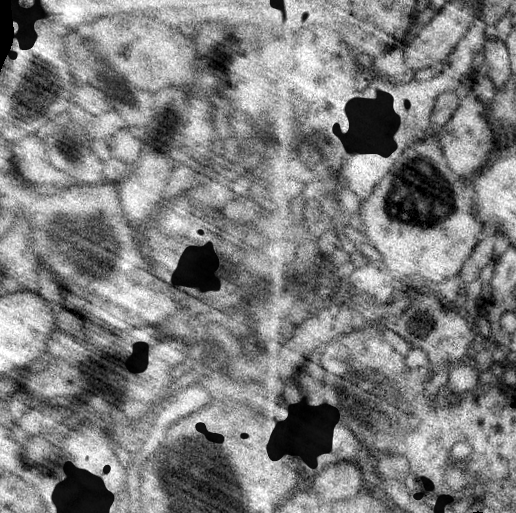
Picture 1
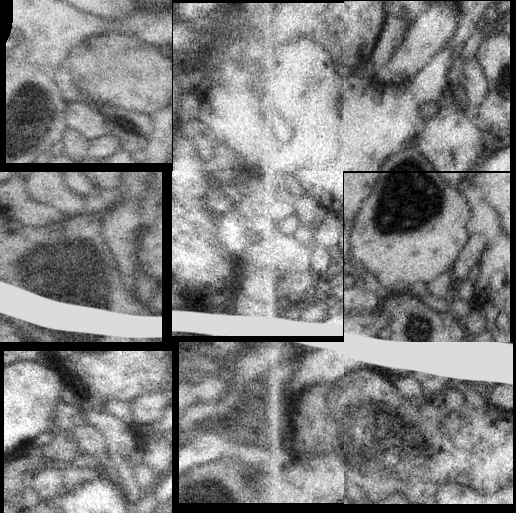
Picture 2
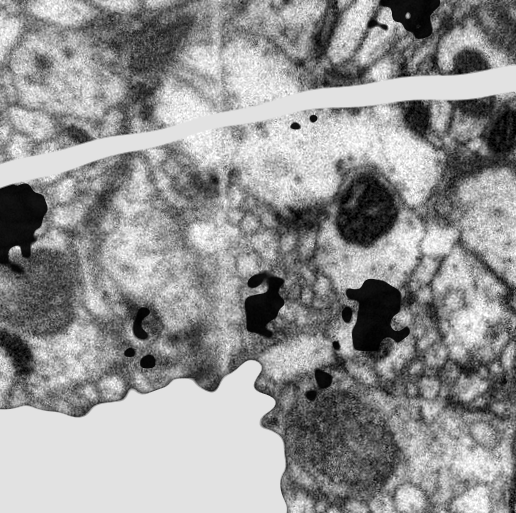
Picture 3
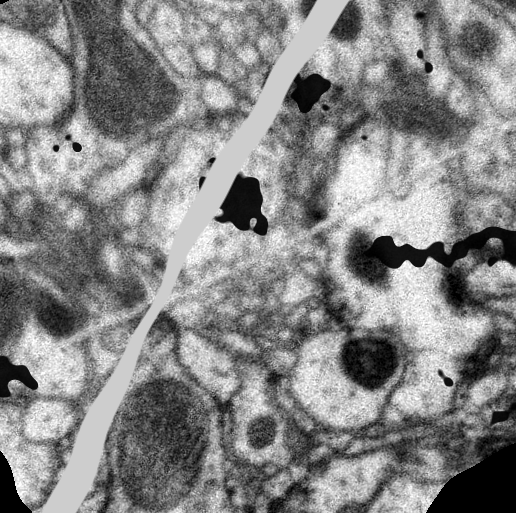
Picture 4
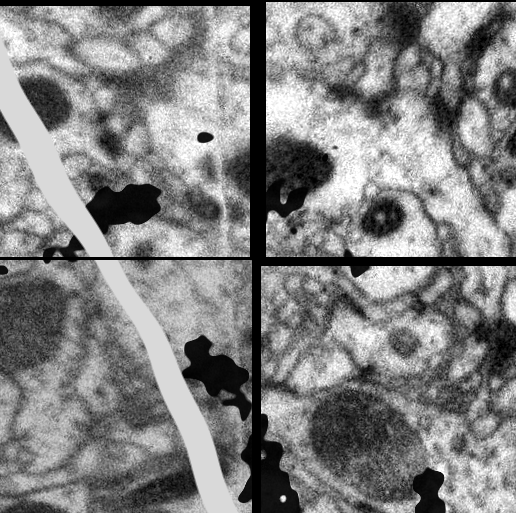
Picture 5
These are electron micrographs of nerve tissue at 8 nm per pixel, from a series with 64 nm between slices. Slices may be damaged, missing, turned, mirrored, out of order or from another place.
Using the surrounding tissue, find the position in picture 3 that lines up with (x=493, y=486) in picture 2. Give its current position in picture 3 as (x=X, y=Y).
(x=451, y=489)

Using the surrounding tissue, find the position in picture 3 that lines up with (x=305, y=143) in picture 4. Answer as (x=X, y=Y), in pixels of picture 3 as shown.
(x=141, y=167)

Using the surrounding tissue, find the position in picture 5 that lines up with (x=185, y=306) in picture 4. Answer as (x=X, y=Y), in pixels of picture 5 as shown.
(x=247, y=358)

